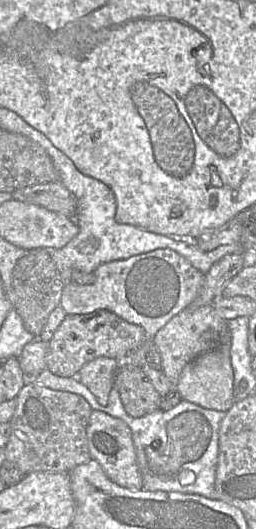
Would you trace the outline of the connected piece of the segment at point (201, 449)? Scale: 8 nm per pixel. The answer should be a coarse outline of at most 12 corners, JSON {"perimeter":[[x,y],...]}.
{"perimeter":[[77,377],[35,383],[125,422],[143,490],[219,499],[226,412],[182,400],[134,418],[115,387],[102,406]]}

